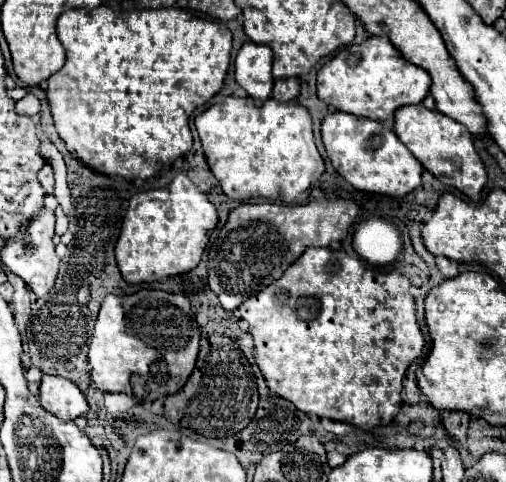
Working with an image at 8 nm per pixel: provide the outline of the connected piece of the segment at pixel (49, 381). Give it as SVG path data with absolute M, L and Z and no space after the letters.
M44 375L38 399L46 411L62 421L74 421L76 417L88 413L88 401L84 393L66 377Z

